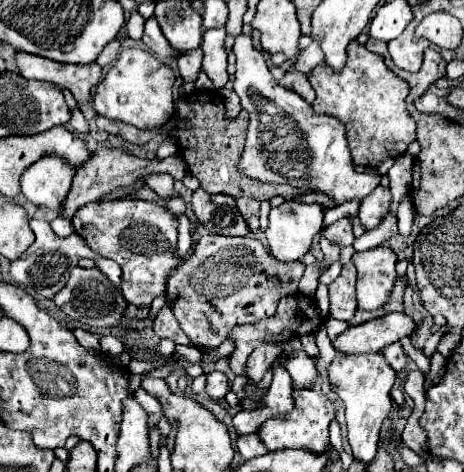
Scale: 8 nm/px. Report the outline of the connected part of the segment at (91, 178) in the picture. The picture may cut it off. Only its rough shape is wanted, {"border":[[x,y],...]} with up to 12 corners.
{"border":[[99,147],[75,173],[65,211],[73,215],[147,175],[187,175],[179,153],[145,161]]}

